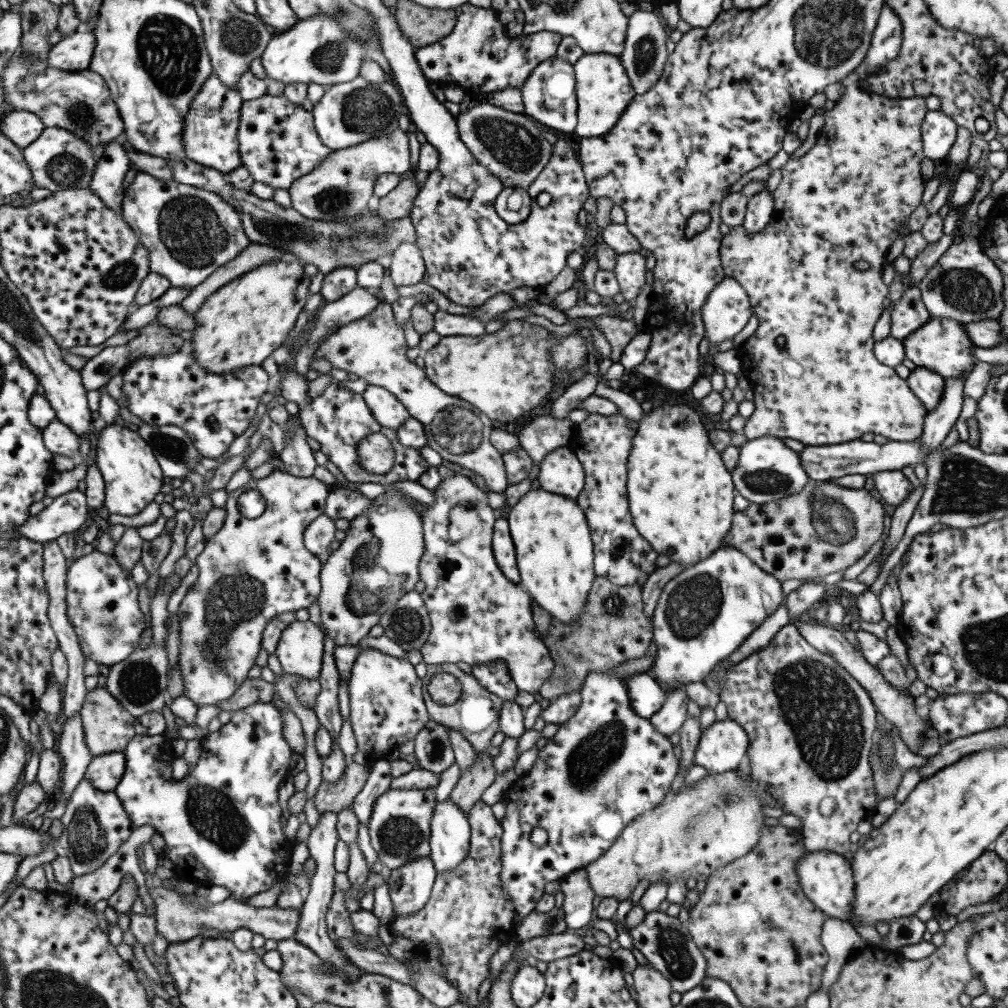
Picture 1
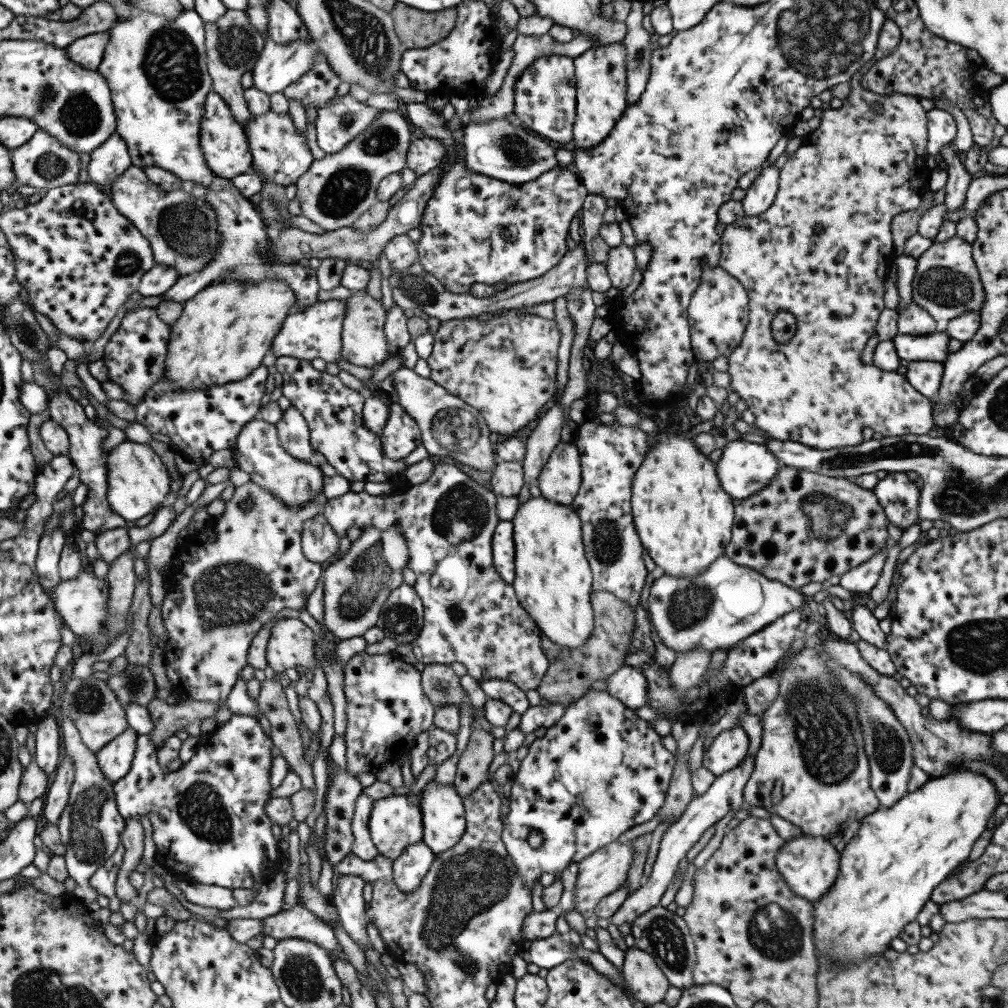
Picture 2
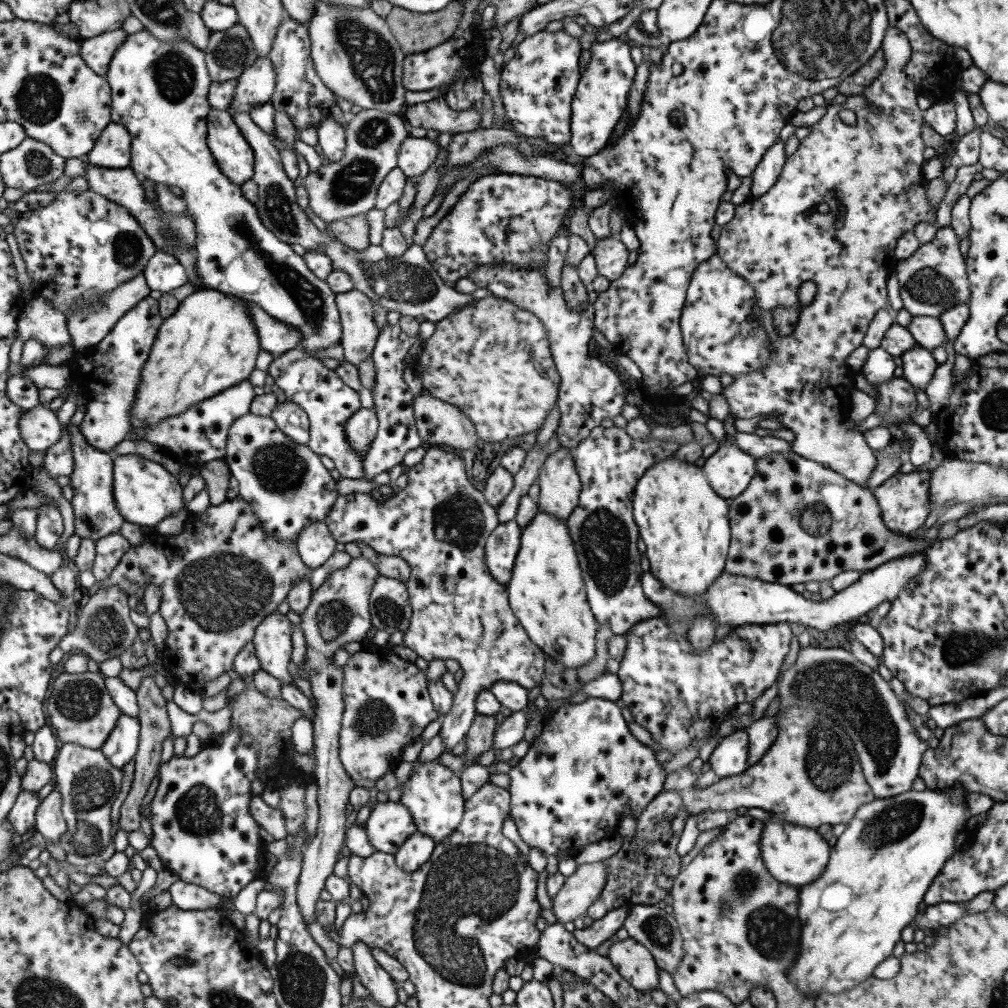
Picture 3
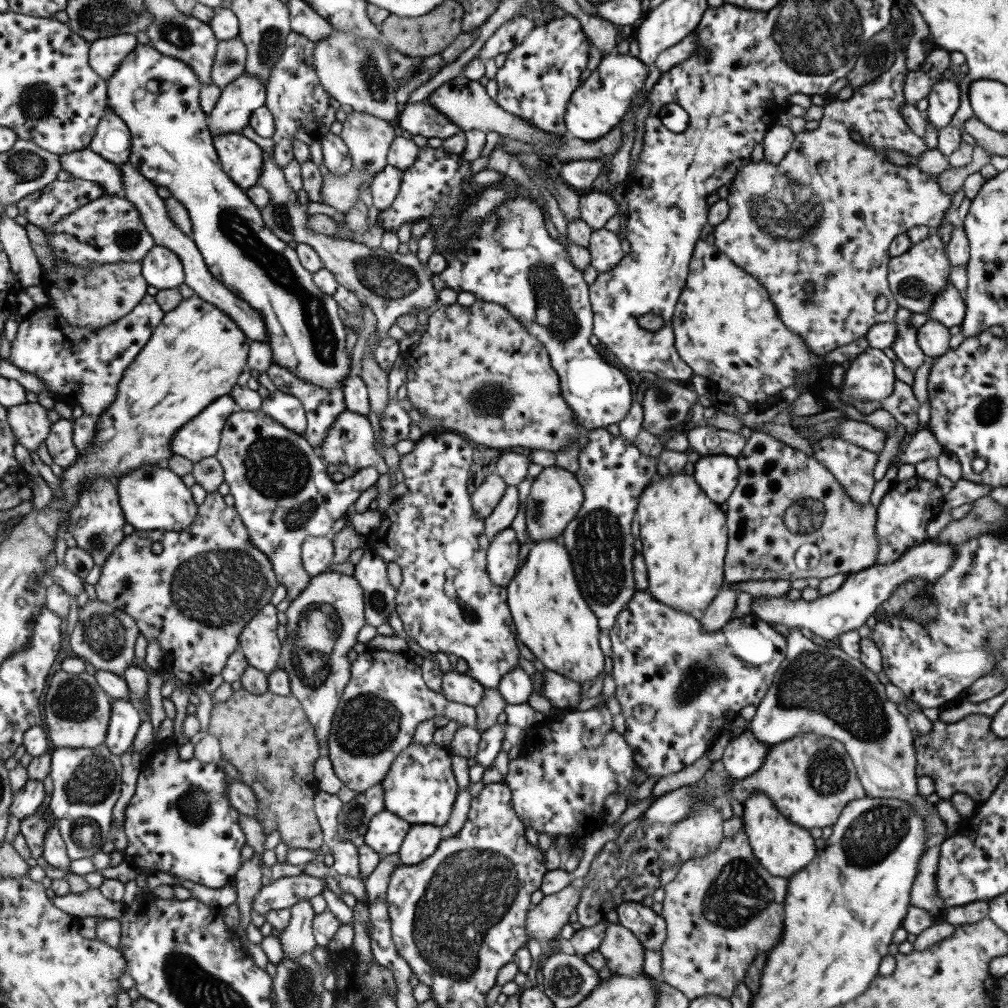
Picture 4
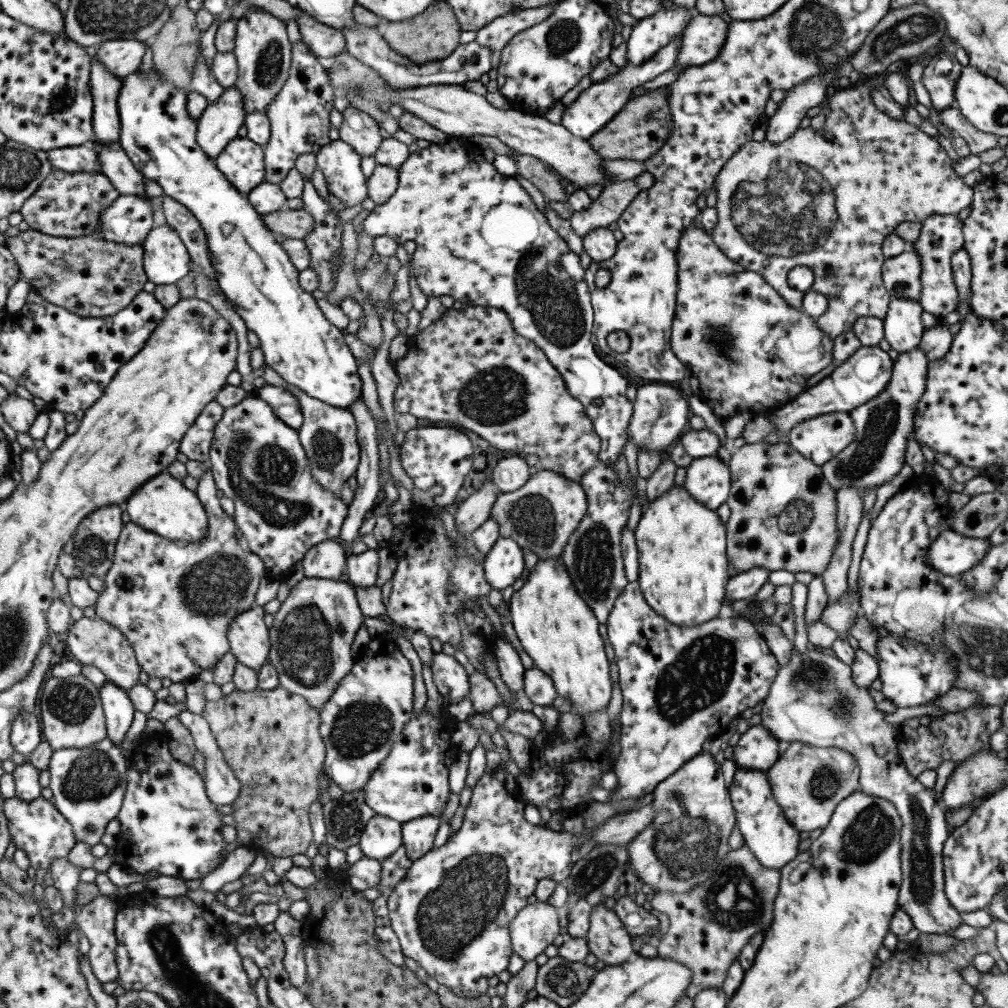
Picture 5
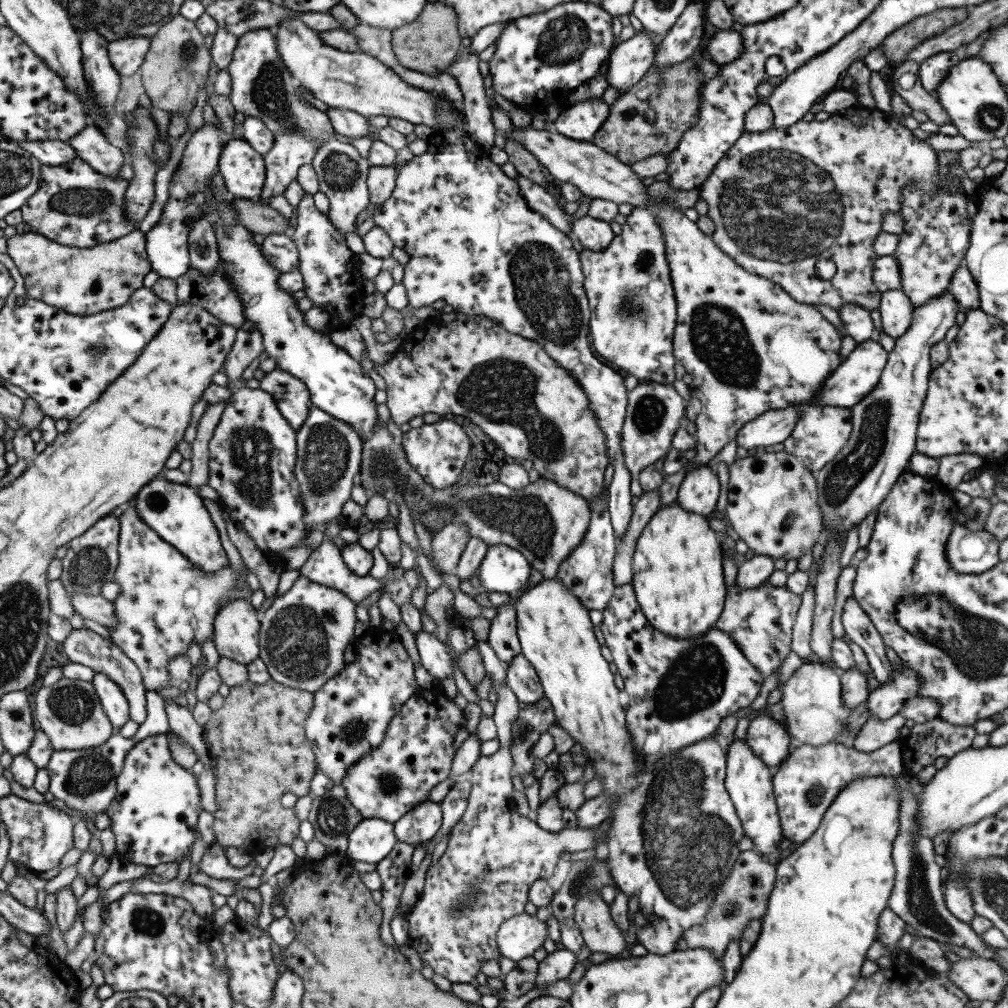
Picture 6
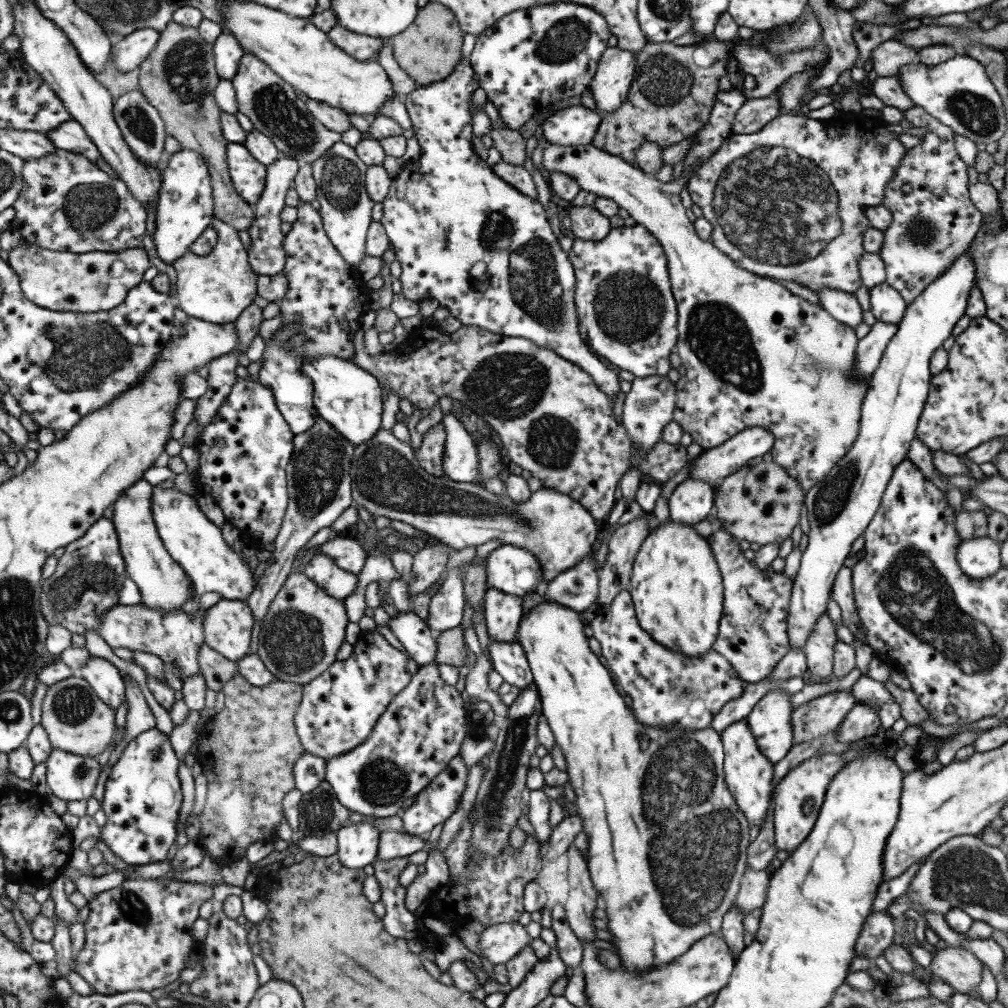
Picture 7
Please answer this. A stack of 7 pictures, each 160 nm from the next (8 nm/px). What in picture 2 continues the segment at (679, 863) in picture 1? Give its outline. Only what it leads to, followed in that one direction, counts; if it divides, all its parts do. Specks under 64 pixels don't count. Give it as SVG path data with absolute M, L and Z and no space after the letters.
M617 841L610 842L577 863L577 880L575 880L575 888L573 888L573 897L575 897L575 911L583 919L592 917L598 902L611 892L617 891L617 888L621 888L625 883L631 856L633 856L632 841L626 844L617 843Z

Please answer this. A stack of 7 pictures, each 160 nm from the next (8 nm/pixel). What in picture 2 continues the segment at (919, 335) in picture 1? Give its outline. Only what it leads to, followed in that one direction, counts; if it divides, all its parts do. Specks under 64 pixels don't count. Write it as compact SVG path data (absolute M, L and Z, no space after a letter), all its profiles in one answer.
M933 331L931 334L921 336L896 334L890 339L896 355L909 361L935 361L942 362L949 354L947 352L946 332Z

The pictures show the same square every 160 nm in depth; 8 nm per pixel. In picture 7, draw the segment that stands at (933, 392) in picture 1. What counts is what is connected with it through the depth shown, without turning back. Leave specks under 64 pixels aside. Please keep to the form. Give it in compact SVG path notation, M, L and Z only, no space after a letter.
M887 283L876 284L868 289L871 314L877 321L897 324L903 316L907 302Z

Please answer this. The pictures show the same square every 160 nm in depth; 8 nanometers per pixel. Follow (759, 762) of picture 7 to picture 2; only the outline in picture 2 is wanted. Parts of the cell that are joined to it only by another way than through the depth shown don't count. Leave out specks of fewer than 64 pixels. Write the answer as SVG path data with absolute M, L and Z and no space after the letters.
M795 831L789 840L784 840L784 845L779 847L775 855L775 862L775 870L787 887L796 896L811 903L821 900L823 894L829 892L839 874L838 852L834 843L823 837L803 835L798 831Z

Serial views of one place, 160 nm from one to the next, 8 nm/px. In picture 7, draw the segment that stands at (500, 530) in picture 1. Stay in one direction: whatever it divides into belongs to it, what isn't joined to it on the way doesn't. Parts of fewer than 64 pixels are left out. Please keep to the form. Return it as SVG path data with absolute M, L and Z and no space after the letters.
M499 545L485 560L486 584L503 594L521 598L543 581L538 560L521 547Z

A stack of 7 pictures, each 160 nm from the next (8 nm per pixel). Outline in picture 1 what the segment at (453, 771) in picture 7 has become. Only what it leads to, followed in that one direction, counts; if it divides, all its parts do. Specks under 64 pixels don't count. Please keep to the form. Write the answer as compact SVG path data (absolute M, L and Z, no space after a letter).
M428 856L406 862L390 871L387 890L397 916L411 916L429 900L435 867Z

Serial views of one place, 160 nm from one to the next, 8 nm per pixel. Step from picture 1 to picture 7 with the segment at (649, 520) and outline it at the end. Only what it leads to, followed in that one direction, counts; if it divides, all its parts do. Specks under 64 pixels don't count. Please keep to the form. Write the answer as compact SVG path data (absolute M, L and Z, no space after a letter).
M670 518L664 524L658 524L643 539L637 554L634 555L627 586L631 608L641 630L667 650L685 656L704 656L712 649L722 613L722 590L722 578L713 553L707 545L707 538L699 536L693 530L693 525L675 523Z

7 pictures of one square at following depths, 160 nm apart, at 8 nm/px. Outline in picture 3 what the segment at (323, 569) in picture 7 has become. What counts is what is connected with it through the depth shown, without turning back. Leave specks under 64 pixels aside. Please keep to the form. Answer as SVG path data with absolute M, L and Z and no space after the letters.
M324 521L310 522L297 535L296 549L309 572L321 566L335 552L335 540Z

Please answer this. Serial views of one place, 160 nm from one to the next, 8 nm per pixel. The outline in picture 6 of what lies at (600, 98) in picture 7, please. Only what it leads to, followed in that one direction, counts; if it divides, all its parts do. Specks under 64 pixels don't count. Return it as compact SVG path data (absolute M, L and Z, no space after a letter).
M641 30L615 46L605 63L604 76L608 86L624 93L647 72L654 62L655 47L652 39L655 37Z

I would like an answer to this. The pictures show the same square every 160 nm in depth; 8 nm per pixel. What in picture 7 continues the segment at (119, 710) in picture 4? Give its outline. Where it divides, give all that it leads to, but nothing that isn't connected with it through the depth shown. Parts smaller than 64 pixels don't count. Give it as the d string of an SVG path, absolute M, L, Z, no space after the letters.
M91 655L77 675L88 682L94 693L114 711L124 699L124 681L121 672L109 661Z

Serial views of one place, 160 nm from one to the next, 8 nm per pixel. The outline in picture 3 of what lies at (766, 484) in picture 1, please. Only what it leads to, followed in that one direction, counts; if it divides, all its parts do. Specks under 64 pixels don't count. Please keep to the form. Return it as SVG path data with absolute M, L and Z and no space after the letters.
M722 441L701 466L713 492L724 499L741 494L755 474L757 458L741 452L731 441Z

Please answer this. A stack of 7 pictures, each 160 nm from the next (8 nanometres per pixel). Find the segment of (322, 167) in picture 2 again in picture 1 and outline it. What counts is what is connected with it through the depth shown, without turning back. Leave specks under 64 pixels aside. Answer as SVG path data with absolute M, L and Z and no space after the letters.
M395 129L392 133L356 144L347 149L331 151L311 173L296 178L287 189L291 208L309 220L350 220L363 214L374 200L372 189L378 174L406 176L409 171L407 134Z

